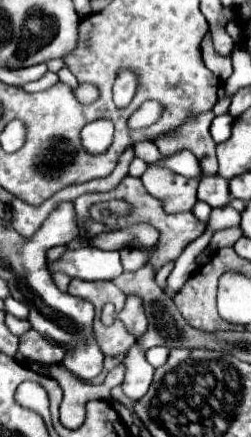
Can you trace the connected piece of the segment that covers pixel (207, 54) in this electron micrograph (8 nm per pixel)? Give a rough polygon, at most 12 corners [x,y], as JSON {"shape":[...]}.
{"shape":[[210,31],[202,39],[202,59],[220,81],[232,75],[232,59],[214,53]]}

